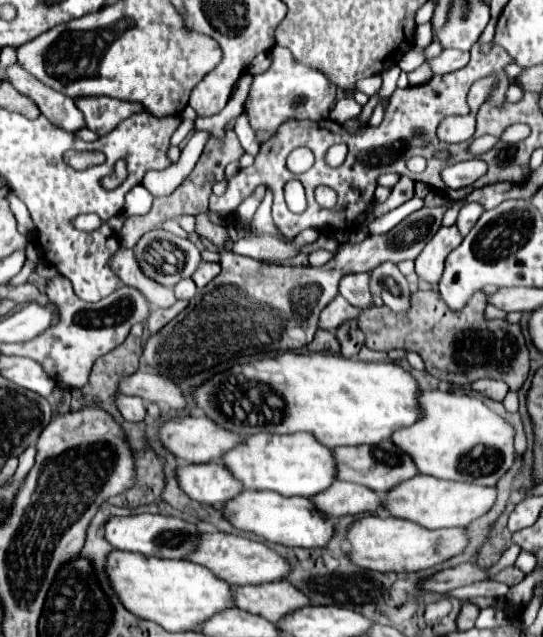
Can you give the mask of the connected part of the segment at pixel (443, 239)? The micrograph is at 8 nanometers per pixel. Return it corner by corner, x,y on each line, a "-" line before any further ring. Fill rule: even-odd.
456,225
440,227
440,231
428,241
428,245
416,257
416,275
430,285
438,285
444,271
446,255
450,255
450,251
458,247
458,243
462,243
462,237

